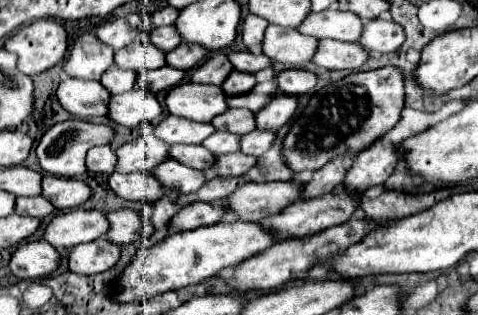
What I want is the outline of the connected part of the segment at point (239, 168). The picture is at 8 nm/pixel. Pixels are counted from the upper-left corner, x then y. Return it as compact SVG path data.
M233 152L233 154L223 154L215 158L215 174L219 176L243 176L255 166L255 158L243 154L243 152Z

